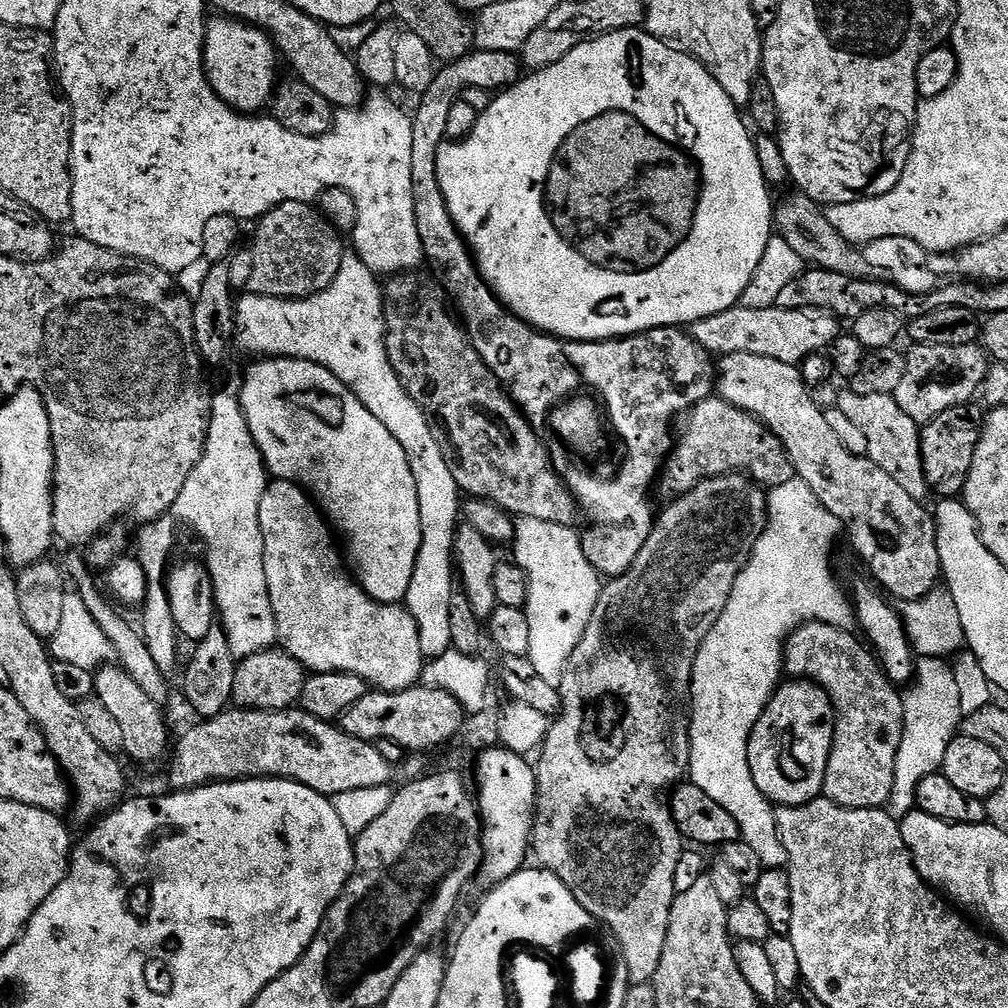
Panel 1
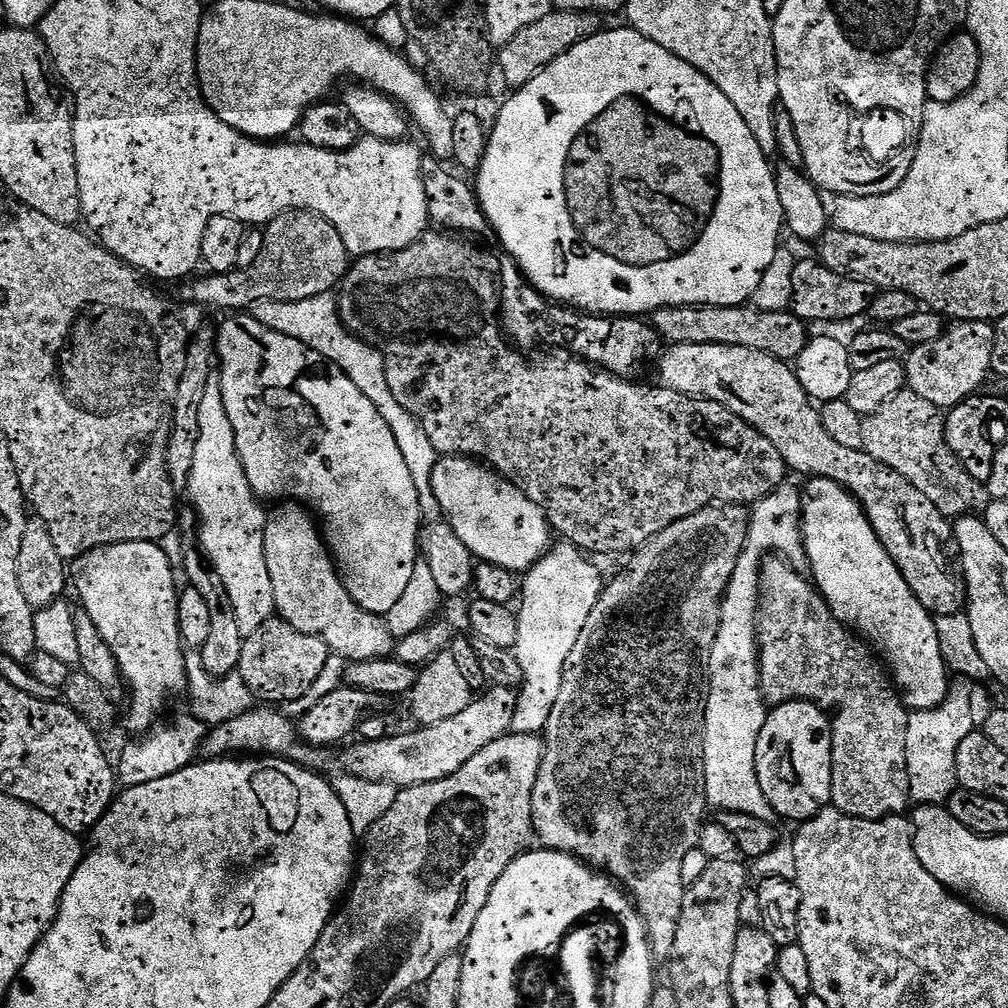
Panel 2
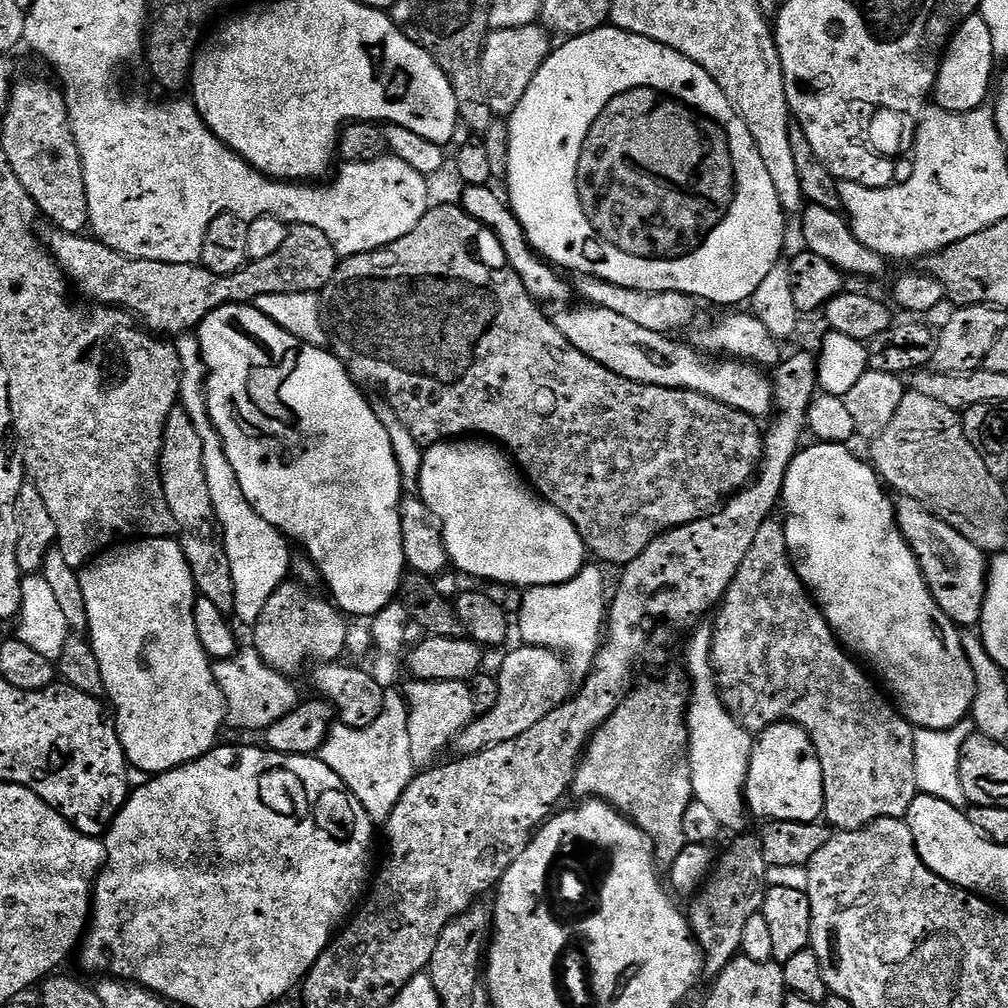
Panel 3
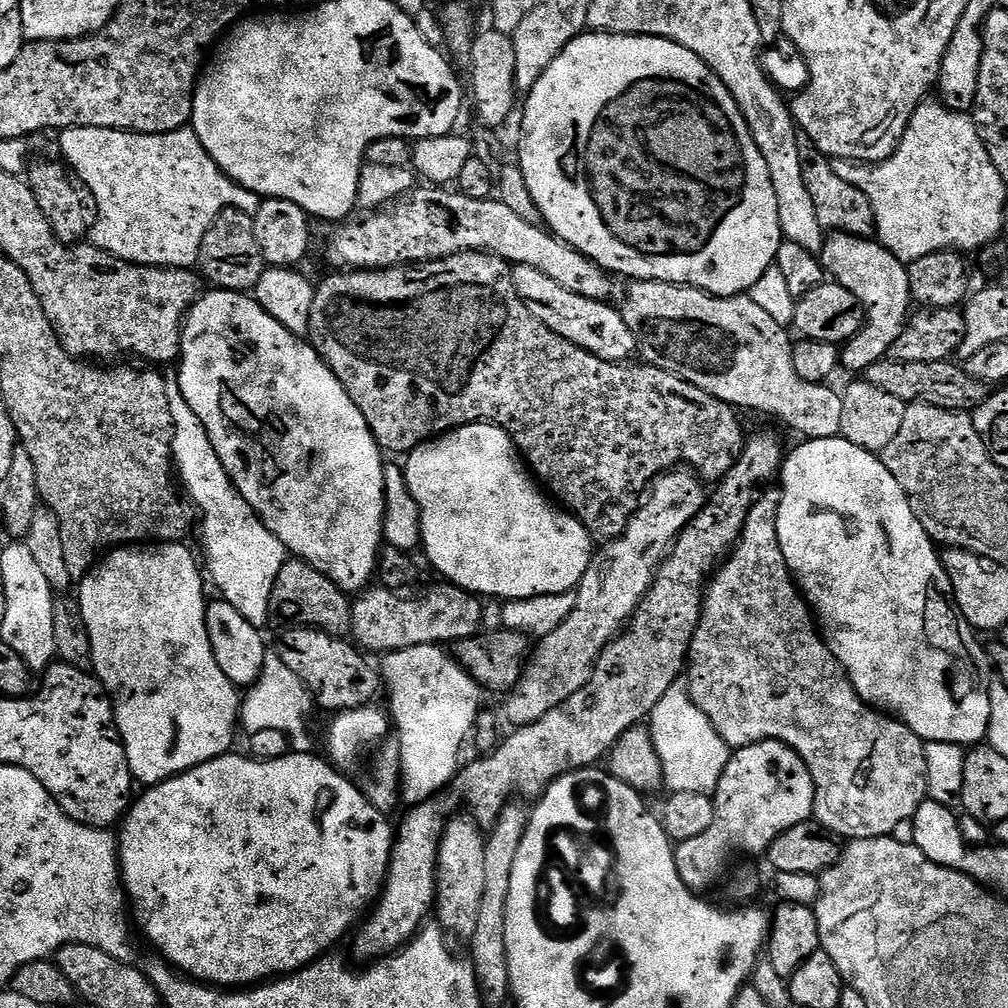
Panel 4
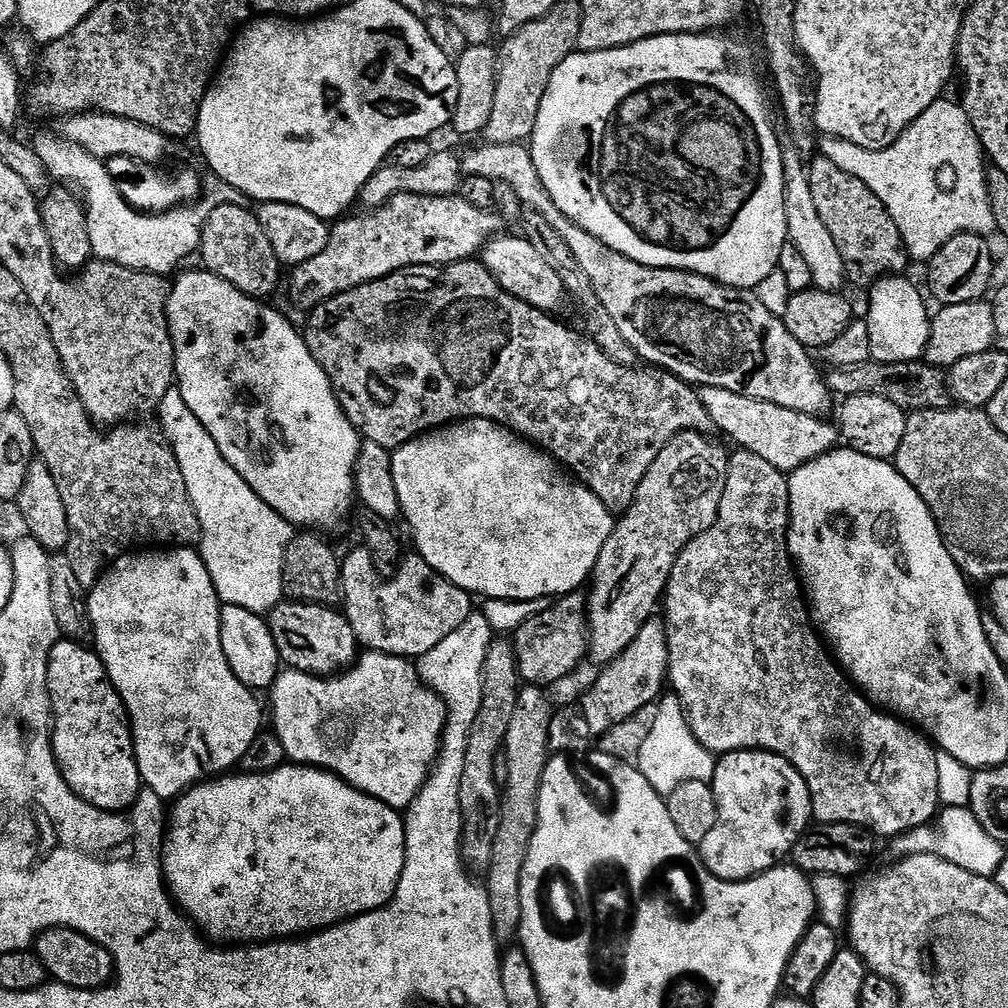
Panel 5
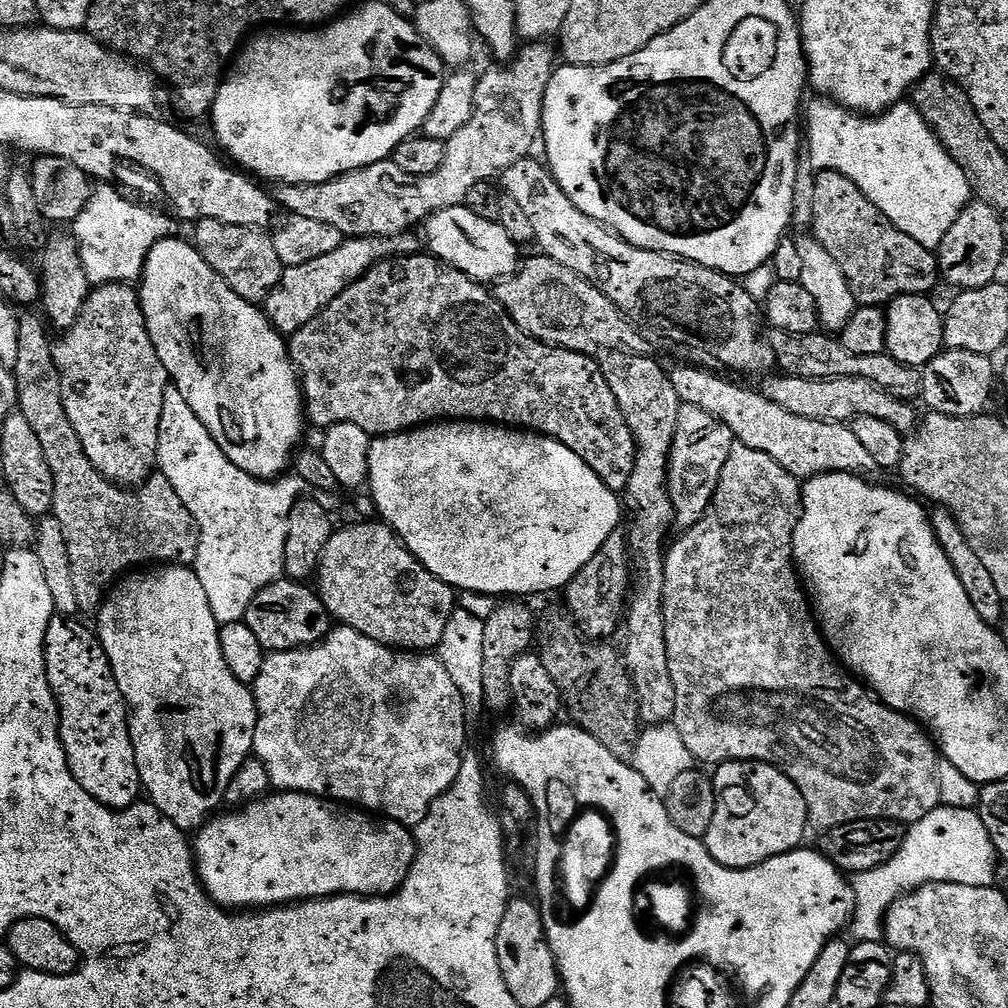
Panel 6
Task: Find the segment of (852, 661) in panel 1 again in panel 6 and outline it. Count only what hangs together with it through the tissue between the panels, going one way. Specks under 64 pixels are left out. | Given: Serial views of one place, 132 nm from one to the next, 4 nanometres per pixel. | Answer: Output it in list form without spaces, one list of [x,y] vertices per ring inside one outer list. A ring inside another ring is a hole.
[[[739,442],[733,443],[730,450],[730,458],[726,458],[726,466],[722,466],[722,478],[718,478],[718,490],[714,490],[714,498],[712,504],[708,507],[708,513],[694,525],[693,528],[681,531],[680,537],[676,541],[671,541],[670,547],[667,549],[664,557],[664,569],[666,570],[666,590],[664,591],[664,605],[666,606],[666,654],[670,658],[670,678],[674,678],[674,690],[676,691],[676,715],[674,717],[674,727],[678,730],[678,734],[682,738],[682,742],[686,742],[686,750],[690,750],[693,761],[700,762],[705,760],[709,766],[724,764],[728,760],[757,760],[763,764],[772,764],[775,768],[780,768],[787,774],[793,782],[798,786],[798,790],[802,794],[802,798],[808,807],[808,823],[813,829],[827,830],[834,826],[842,826],[850,822],[858,822],[859,820],[895,820],[901,826],[911,826],[917,824],[922,818],[926,818],[926,814],[930,814],[930,810],[941,807],[939,794],[939,766],[941,757],[938,755],[938,749],[931,736],[921,725],[917,724],[910,716],[903,716],[901,712],[895,712],[893,708],[887,708],[885,704],[880,703],[875,695],[849,669],[840,663],[835,652],[828,647],[827,640],[824,639],[814,615],[814,609],[804,591],[804,586],[800,578],[799,572],[796,571],[796,559],[792,556],[792,547],[794,546],[794,530],[800,521],[800,509],[802,507],[802,484],[797,477],[789,474],[785,468],[778,466],[778,462],[774,462],[774,458],[770,458],[770,454],[762,454],[762,450],[750,450],[750,446]]]

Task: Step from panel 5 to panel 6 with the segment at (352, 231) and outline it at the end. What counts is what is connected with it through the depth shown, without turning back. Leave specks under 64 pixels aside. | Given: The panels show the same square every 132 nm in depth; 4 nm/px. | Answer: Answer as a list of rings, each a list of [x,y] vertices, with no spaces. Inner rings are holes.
[[[404,232],[401,236],[354,236],[346,238],[330,254],[314,258],[302,266],[285,268],[278,286],[262,301],[262,311],[281,334],[291,334],[302,330],[306,322],[315,318],[342,290],[346,290],[358,278],[365,276],[375,264],[397,256],[414,256],[421,251],[422,240],[419,235]]]

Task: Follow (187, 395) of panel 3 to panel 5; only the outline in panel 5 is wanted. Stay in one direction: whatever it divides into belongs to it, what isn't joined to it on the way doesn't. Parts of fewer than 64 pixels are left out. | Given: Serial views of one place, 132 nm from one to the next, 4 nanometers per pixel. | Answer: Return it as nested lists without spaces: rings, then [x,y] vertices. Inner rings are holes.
[[[173,386],[166,394],[166,398],[162,398],[158,409],[159,427],[162,429],[165,436],[168,437],[168,442],[171,444],[174,454],[178,458],[178,466],[182,470],[182,478],[186,482],[186,494],[190,494],[190,502],[194,506],[194,510],[200,519],[200,539],[198,541],[198,551],[200,557],[204,560],[206,570],[210,570],[210,578],[214,582],[214,590],[218,594],[221,605],[229,604],[230,606],[242,606],[242,610],[250,610],[267,614],[276,604],[285,599],[284,595],[284,559],[286,558],[286,550],[288,544],[292,541],[294,529],[292,525],[280,517],[266,502],[262,502],[262,498],[258,498],[258,494],[254,494],[254,490],[250,490],[250,486],[240,477],[232,467],[224,461],[222,454],[218,450],[218,446],[214,442],[214,438],[210,438],[210,434],[206,430],[206,426],[202,426],[202,422],[198,422],[198,418],[194,418],[194,414],[190,410],[190,406],[186,406],[186,402],[182,398],[179,388]]]

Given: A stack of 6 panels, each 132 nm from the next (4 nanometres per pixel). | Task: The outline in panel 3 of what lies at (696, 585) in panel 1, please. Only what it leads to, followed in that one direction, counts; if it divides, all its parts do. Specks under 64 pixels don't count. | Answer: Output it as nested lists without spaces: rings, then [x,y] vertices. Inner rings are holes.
[[[683,671],[680,672],[668,672],[665,674],[665,676],[660,676],[657,678],[657,680],[644,680],[635,685],[633,687],[632,691],[628,693],[627,696],[624,697],[623,700],[620,701],[619,706],[614,710],[612,714],[610,714],[610,718],[606,718],[606,722],[600,729],[593,734],[591,740],[588,742],[587,748],[584,750],[583,756],[580,757],[579,764],[576,765],[576,775],[572,777],[572,784],[570,787],[571,795],[576,795],[580,797],[576,798],[591,798],[593,800],[605,800],[608,805],[611,806],[611,808],[615,808],[617,812],[620,812],[624,815],[625,819],[632,821],[632,823],[636,824],[637,827],[641,829],[641,831],[644,832],[646,838],[652,843],[652,850],[651,853],[657,863],[657,865],[660,866],[670,866],[674,862],[674,858],[678,858],[678,854],[682,854],[682,850],[684,849],[684,845],[686,843],[684,839],[684,835],[682,834],[682,821],[684,818],[684,815],[686,814],[686,806],[690,806],[693,802],[693,794],[692,794],[692,771],[690,770],[690,762],[688,761],[688,701],[690,699],[690,681],[685,675]]]

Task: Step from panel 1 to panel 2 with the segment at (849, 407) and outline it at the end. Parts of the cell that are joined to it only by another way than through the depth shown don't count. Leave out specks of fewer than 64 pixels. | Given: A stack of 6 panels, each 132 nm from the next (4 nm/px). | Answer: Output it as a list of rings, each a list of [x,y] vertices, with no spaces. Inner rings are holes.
[[[910,390],[894,394],[894,398],[890,398],[890,402],[886,402],[886,406],[882,406],[882,410],[864,417],[862,442],[864,443],[863,451],[868,452],[870,458],[878,458],[878,462],[882,462],[882,466],[890,466],[890,470],[902,474],[902,478],[906,478],[906,482],[910,482],[915,488],[922,490],[922,494],[926,494],[926,498],[930,502],[934,502],[936,509],[944,516],[959,518],[969,515],[975,509],[972,507],[979,502],[980,496],[982,500],[981,481],[976,480],[966,471],[962,462],[950,450],[950,446],[946,442],[944,416],[941,409],[926,402],[926,398],[918,398],[918,394],[914,394]]]

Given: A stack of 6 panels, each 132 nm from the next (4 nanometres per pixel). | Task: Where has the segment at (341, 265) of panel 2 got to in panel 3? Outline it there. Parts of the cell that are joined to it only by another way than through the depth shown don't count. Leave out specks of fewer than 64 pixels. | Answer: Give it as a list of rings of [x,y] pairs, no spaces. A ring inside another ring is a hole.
[[[291,225],[274,254],[261,260],[254,260],[245,264],[242,270],[234,274],[214,274],[200,264],[179,264],[178,262],[146,262],[145,260],[131,260],[128,256],[110,250],[95,238],[84,234],[61,232],[59,228],[49,227],[49,232],[42,236],[42,244],[50,253],[53,260],[60,265],[71,287],[76,288],[85,296],[85,301],[95,302],[100,306],[122,308],[132,313],[137,321],[147,331],[159,334],[164,338],[175,338],[183,332],[192,332],[199,329],[200,324],[214,310],[227,304],[255,305],[258,298],[266,294],[306,294],[307,292],[319,293],[328,285],[330,278],[334,278],[338,257],[334,246],[330,246],[330,238],[322,234],[322,230],[314,226]]]

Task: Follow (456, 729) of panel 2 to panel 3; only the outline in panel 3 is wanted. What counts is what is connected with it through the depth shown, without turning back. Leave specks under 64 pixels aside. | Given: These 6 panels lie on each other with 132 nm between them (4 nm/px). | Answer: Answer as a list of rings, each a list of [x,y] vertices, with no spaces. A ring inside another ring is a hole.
[[[519,647],[500,664],[497,705],[489,713],[473,718],[456,737],[454,748],[457,748],[460,756],[473,756],[490,746],[510,742],[510,738],[518,738],[518,734],[526,734],[530,726],[538,726],[538,722],[542,722],[550,710],[563,704],[569,697],[569,665],[565,657],[551,648]]]

